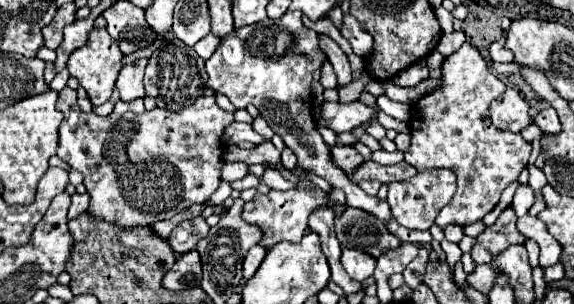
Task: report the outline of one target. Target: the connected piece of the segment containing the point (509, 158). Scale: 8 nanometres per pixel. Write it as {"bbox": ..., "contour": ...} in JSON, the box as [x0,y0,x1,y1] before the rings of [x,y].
{"bbox":[405,42,531,226],"contour":[[[465,42],[455,54],[443,62],[443,84],[431,94],[425,94],[411,108],[411,146],[405,152],[405,162],[419,172],[431,168],[449,168],[457,174],[457,190],[451,202],[437,214],[435,224],[467,226],[483,220],[501,192],[517,180],[529,162],[531,142],[521,134],[503,132],[489,120],[489,104],[503,94],[505,84],[489,70],[479,50]]]}

